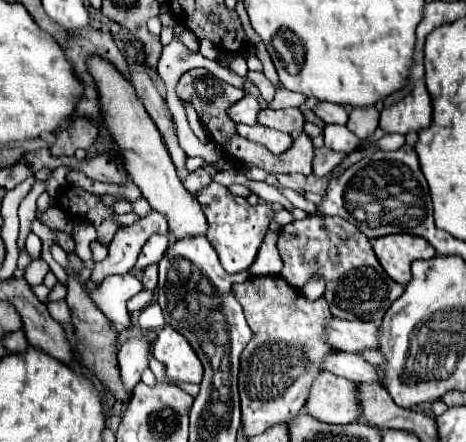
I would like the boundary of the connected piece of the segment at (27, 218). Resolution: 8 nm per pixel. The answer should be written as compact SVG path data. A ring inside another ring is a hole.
M38 180L38 182L32 186L30 194L28 194L28 196L22 200L22 204L20 204L20 228L18 236L18 250L20 250L20 252L24 250L26 238L30 232L32 232L32 222L36 220L36 200L38 200L38 196L40 196L44 190L46 190L46 182L44 182L44 180Z

